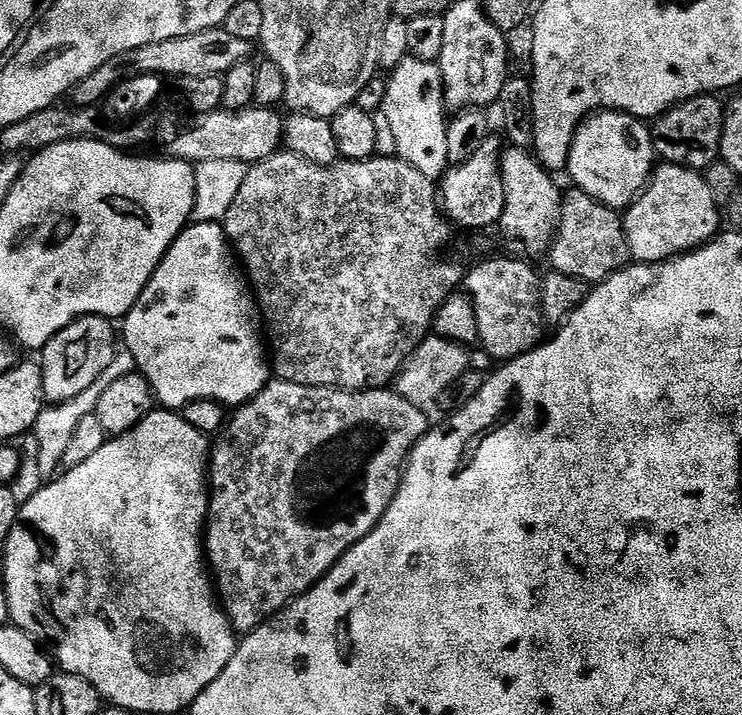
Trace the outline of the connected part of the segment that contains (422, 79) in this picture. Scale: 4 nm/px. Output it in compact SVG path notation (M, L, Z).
M431 60L402 61L396 68L391 69L387 77L388 89L382 109L382 120L386 132L392 135L396 143L395 155L405 160L414 170L422 170L426 178L435 181L436 160L447 161L446 134L448 133L449 113L444 107L444 83L440 73L439 63Z

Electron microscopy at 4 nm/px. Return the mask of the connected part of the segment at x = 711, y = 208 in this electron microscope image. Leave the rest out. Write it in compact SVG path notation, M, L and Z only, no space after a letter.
M661 163L653 171L648 187L623 213L628 255L637 264L656 264L660 260L670 260L673 256L683 256L685 252L692 252L709 243L721 231L720 216L722 220L721 205L714 202L714 194L710 194L710 186L706 186L701 173L677 164Z

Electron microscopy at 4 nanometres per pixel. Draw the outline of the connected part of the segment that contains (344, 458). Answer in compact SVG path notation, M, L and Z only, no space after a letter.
M279 378L269 379L266 387L260 390L253 400L247 400L246 403L239 405L235 409L236 412L231 413L230 419L227 421L226 427L223 429L222 435L215 441L214 447L210 452L210 495L208 498L208 519L206 521L206 560L210 565L211 575L214 577L214 588L218 593L218 599L223 607L224 613L231 620L233 628L237 633L247 634L254 629L260 627L268 620L272 619L276 613L281 612L283 608L291 604L293 600L298 599L304 592L309 592L316 583L322 579L327 572L344 557L344 555L354 547L362 538L366 538L370 534L370 530L374 530L374 526L378 526L378 522L382 518L382 514L386 514L386 510L390 506L390 502L394 498L394 494L400 485L400 478L404 475L404 466L408 462L409 456L412 454L412 448L423 436L428 433L430 421L423 407L414 402L410 402L406 398L400 396L395 390L389 390L387 387L382 388L366 388L363 390L349 390L346 388L319 388L318 386L306 386L305 384L295 384L294 382L286 382Z

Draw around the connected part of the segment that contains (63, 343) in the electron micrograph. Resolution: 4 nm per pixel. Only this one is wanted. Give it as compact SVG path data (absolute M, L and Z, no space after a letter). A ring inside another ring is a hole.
M84 316L76 320L70 326L66 326L42 349L42 367L44 370L44 398L52 404L61 404L70 398L78 398L82 390L87 390L98 378L102 378L102 373L110 362L114 362L118 351L118 332L112 329L113 321L107 316Z

